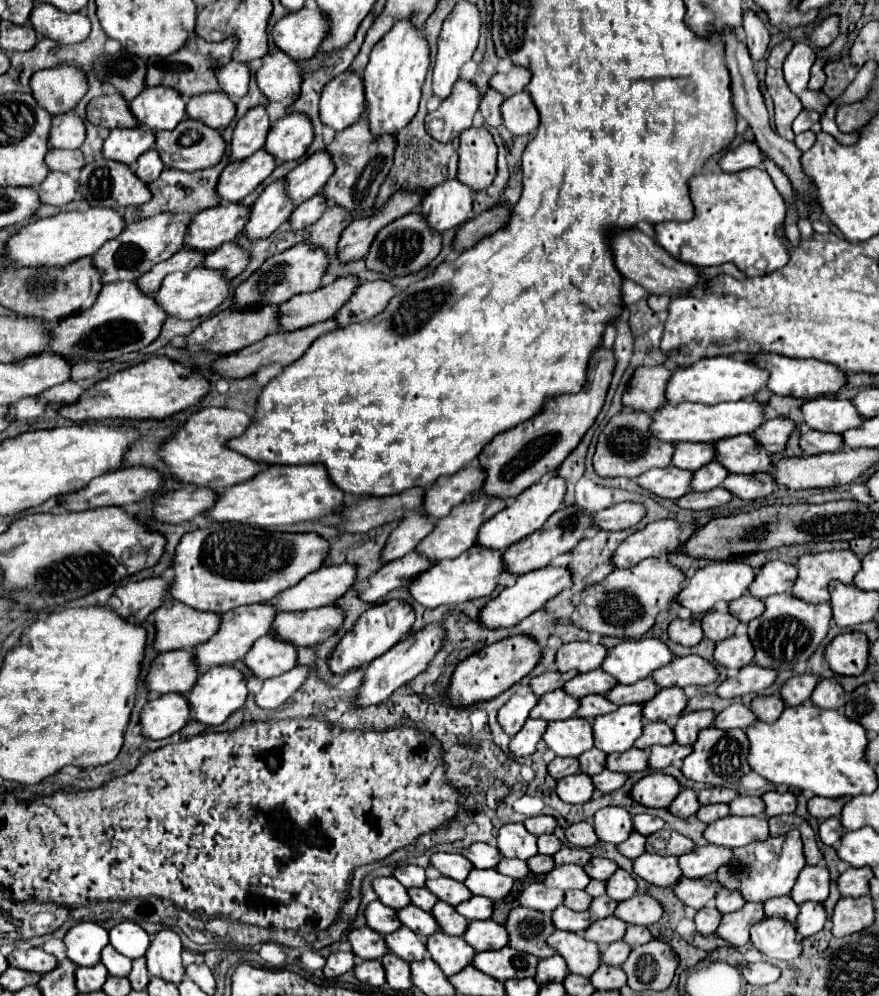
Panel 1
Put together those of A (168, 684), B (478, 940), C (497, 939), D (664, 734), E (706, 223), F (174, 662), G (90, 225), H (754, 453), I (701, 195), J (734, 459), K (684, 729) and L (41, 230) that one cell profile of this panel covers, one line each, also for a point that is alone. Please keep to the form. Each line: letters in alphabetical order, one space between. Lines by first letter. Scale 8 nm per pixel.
A F
B C
D
E I
G L
H J
K

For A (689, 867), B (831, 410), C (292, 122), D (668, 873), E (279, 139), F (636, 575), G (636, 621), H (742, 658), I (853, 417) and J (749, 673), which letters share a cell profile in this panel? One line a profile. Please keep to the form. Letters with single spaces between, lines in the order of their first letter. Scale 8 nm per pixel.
A
B I
C E
D
F G
H
J

